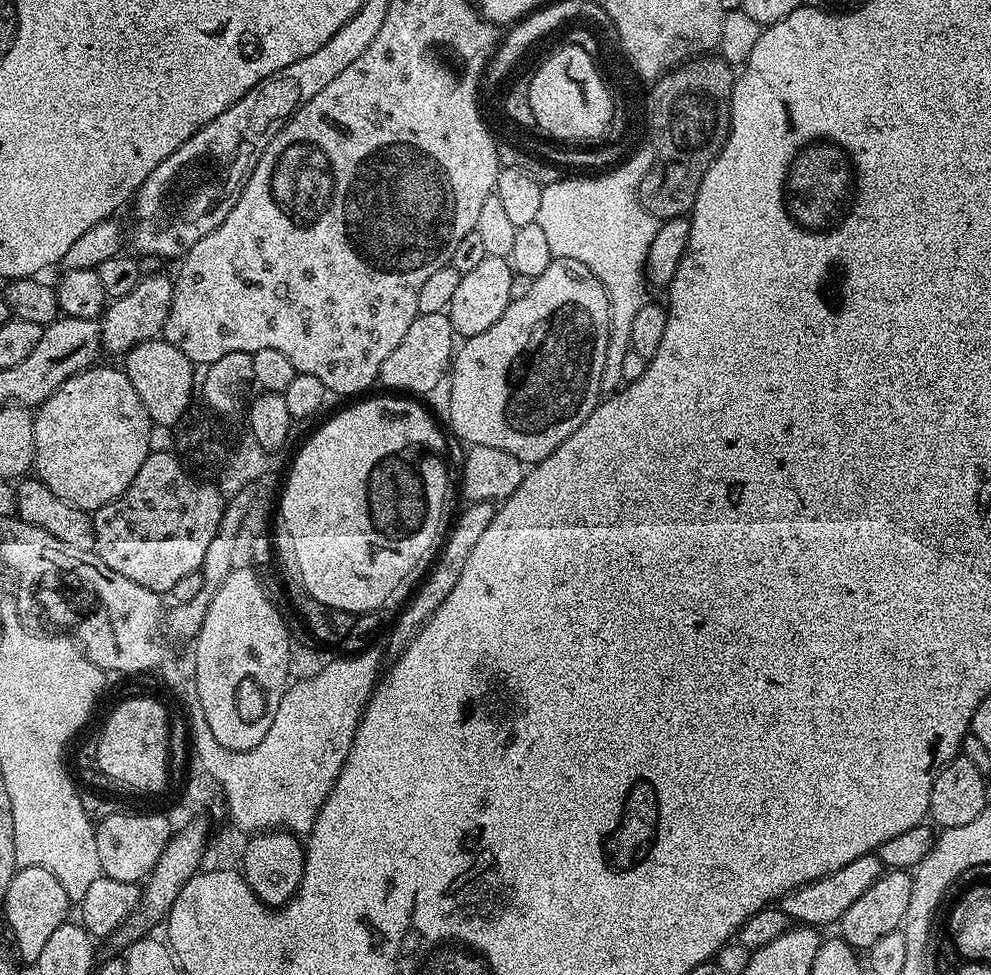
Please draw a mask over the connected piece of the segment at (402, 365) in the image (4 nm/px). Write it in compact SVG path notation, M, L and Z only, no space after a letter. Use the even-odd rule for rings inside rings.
M439 312L438 314L419 314L414 322L410 322L410 330L406 330L406 334L402 337L402 342L398 342L398 346L394 346L390 358L386 358L386 362L382 362L382 370L380 371L379 383L385 384L385 389L395 390L400 394L416 394L412 392L432 392L440 384L440 379L449 375L454 359L454 333L452 323L447 312Z

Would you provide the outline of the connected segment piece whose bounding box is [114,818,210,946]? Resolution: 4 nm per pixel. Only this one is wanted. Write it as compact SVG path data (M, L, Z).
M197 818L185 829L175 833L166 850L162 850L162 858L158 858L154 870L147 880L143 881L139 909L132 913L129 923L123 924L114 933L114 940L117 940L120 946L127 946L139 940L142 934L149 931L148 924L156 924L159 920L161 923L174 906L174 898L182 894L182 886L186 886L186 882L190 882L190 878L201 871L204 847L207 844L209 847L210 844L210 830L208 834L208 828L202 821L203 819Z

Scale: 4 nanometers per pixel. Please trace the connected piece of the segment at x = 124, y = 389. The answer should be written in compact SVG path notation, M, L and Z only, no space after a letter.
M90 367L62 382L62 386L58 386L58 390L54 390L54 394L35 409L32 421L36 447L35 475L49 490L58 494L58 498L89 514L128 489L130 482L134 482L134 474L142 470L142 462L146 462L153 447L154 425L146 406L142 406L142 398L138 398L138 390L130 386L130 378L119 367L100 367Z

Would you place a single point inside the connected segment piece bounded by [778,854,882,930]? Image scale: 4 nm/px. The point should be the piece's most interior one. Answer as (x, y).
(823, 901)

